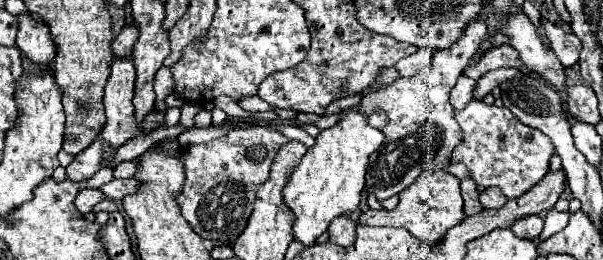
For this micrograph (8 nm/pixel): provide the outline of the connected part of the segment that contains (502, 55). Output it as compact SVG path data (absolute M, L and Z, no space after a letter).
M501 45L501 47L493 47L489 49L479 61L471 63L465 67L465 75L471 77L471 79L479 79L481 75L485 75L487 71L493 71L493 69L499 69L499 67L517 67L521 69L525 75L529 75L529 69L519 61L519 55L517 51L511 47L511 45Z

